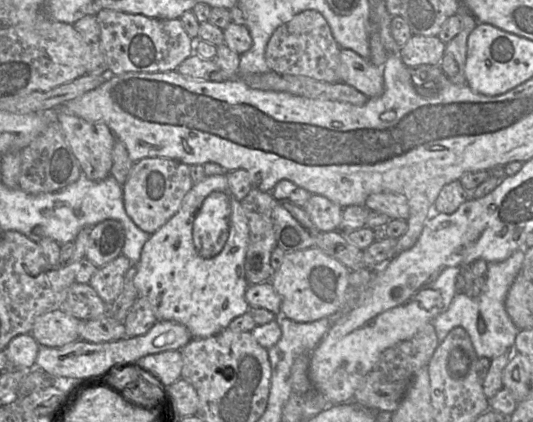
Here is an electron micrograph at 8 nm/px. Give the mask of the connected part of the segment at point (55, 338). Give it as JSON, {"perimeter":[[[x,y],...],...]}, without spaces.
{"perimeter":[[[48,311],[38,316],[31,335],[40,346],[59,348],[79,340],[80,320],[61,311]]]}

